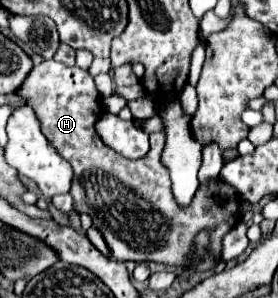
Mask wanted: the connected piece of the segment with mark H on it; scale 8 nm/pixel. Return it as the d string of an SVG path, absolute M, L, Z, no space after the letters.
M43 61L31 69L23 85L17 89L17 95L25 99L27 105L31 105L41 121L43 135L51 145L55 145L57 153L71 163L73 167L73 209L77 213L87 213L93 219L93 227L101 231L103 239L109 245L111 257L117 261L155 261L163 265L173 265L173 267L185 267L191 263L191 246L195 241L195 235L201 231L209 233L211 253L214 253L215 259L221 259L221 243L223 237L241 221L241 199L237 191L221 181L221 179L209 179L203 183L189 207L181 207L173 193L171 193L171 183L169 183L169 173L161 165L161 151L163 151L163 133L153 133L151 135L151 149L145 157L141 159L127 159L121 153L113 151L97 133L95 123L99 117L105 113L103 99L93 83L93 77L89 75L87 69L81 69L77 65L67 67L57 61Z

